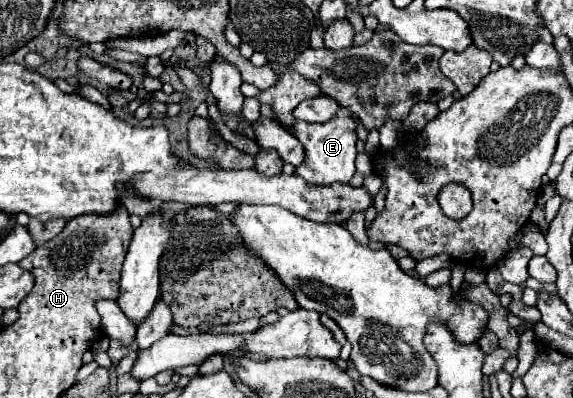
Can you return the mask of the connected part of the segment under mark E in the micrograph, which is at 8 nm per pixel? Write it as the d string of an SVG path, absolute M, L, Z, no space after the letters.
M340 109L330 121L326 123L308 123L308 121L296 121L294 123L294 135L304 147L304 161L296 167L296 175L308 181L308 185L332 185L332 183L348 183L354 169L356 159L356 123L352 115L346 109Z

